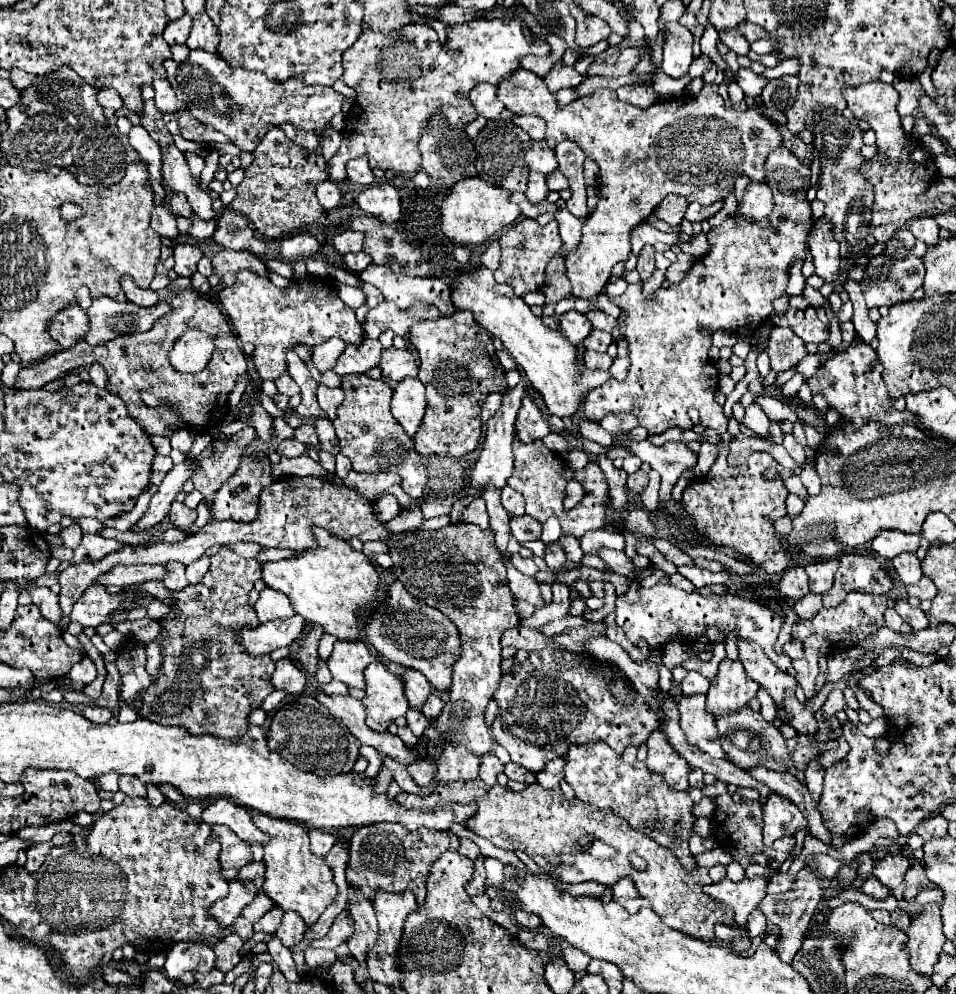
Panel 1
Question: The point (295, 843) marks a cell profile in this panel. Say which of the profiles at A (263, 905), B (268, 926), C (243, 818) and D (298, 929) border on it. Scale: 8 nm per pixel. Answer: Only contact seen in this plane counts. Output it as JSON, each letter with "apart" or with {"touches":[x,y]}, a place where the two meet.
{"A":{"touches":[268,896]},"B":{"touches":[280,907]},"C":{"touches":[259,829]},"D":{"touches":[299,916]}}

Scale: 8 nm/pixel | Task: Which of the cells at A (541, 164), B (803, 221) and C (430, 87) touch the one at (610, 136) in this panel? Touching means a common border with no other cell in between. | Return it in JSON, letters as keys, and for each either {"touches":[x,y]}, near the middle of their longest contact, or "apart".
{"A":{"touches":[548,145]},"B":{"touches":[767,159]},"C":{"touches":[509,76]}}

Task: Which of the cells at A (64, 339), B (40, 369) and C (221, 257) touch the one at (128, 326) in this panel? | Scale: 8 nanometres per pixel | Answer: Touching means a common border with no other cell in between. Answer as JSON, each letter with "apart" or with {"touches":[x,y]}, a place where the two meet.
{"A":{"touches":[89,324]},"B":{"touches":[137,331]},"C":"apart"}

